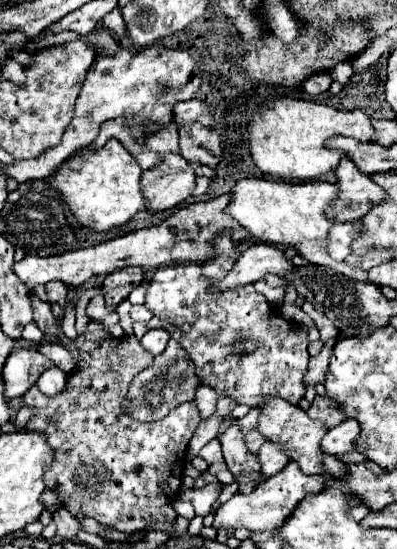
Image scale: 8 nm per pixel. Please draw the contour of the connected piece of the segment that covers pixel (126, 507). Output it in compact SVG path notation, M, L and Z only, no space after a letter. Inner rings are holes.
M88 321L88 327L82 335L78 335L76 339L60 337L58 343L62 343L76 361L76 369L68 375L66 387L62 389L62 393L46 397L38 391L36 385L32 385L24 395L24 407L34 409L24 429L44 433L48 445L54 451L54 461L42 477L46 489L56 491L58 499L72 515L92 517L100 525L112 527L122 533L134 533L152 523L174 523L178 513L174 511L172 503L176 501L182 487L186 447L192 439L196 425L200 423L200 413L194 401L178 405L156 423L138 423L130 419L122 409L122 401L134 375L146 369L146 365L150 365L154 359L140 347L138 339L116 339L104 329L100 321Z

